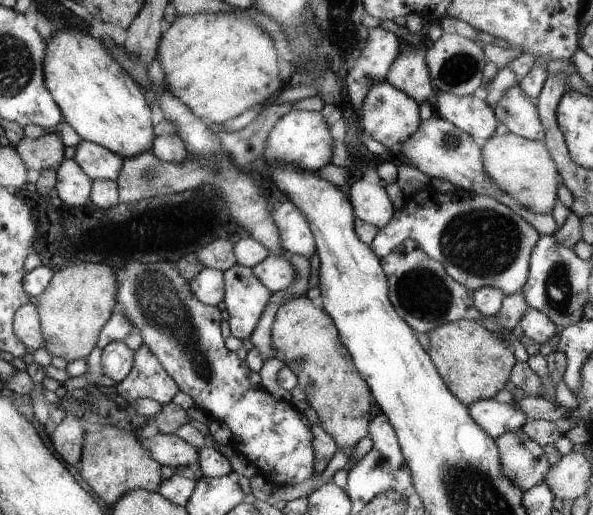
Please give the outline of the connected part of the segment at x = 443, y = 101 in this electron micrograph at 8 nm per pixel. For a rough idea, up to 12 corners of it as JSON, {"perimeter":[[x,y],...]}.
{"perimeter":[[438,93],[444,120],[484,142],[495,135],[495,109],[473,94]]}

